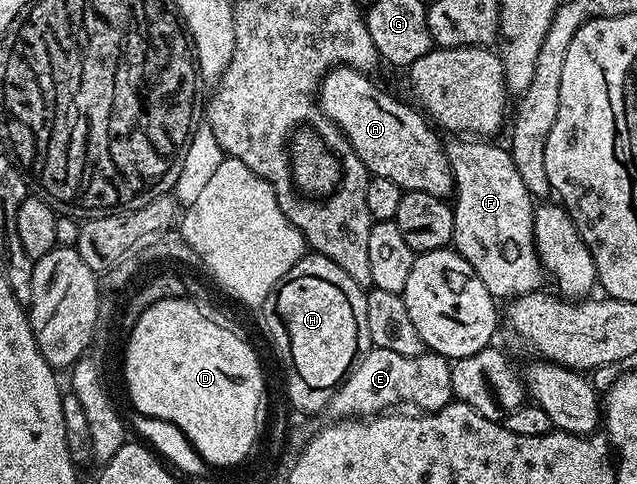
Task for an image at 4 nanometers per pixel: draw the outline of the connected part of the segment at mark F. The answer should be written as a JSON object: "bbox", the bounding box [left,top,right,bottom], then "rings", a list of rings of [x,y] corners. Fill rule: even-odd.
{"bbox":[446,137,547,301],"rings":[[[455,137],[452,140],[452,143],[446,144],[446,148],[451,172],[455,174],[455,220],[451,234],[454,251],[469,261],[475,275],[481,278],[482,284],[496,300],[505,301],[540,290],[547,277],[535,251],[536,204],[533,196],[527,192],[525,181],[521,181],[521,173],[517,173],[517,165],[513,165],[510,150],[506,146],[498,147],[495,141],[476,141],[471,137]]]}

